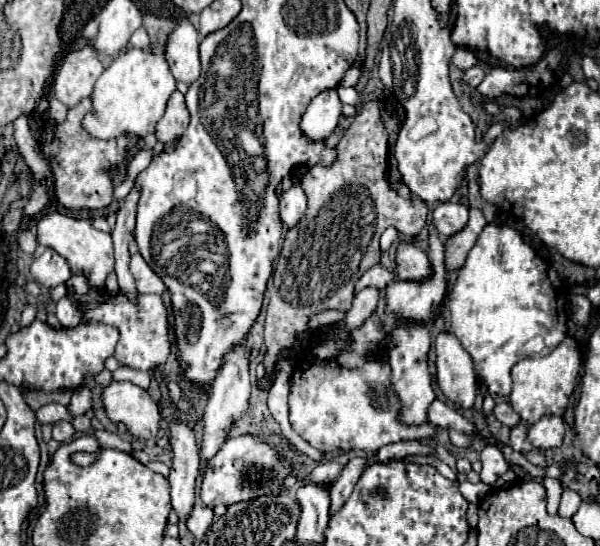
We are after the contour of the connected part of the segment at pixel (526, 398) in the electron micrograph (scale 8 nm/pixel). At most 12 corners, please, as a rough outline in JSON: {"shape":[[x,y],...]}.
{"shape":[[575,339],[511,369],[511,407],[529,425],[563,415],[581,367]]}

